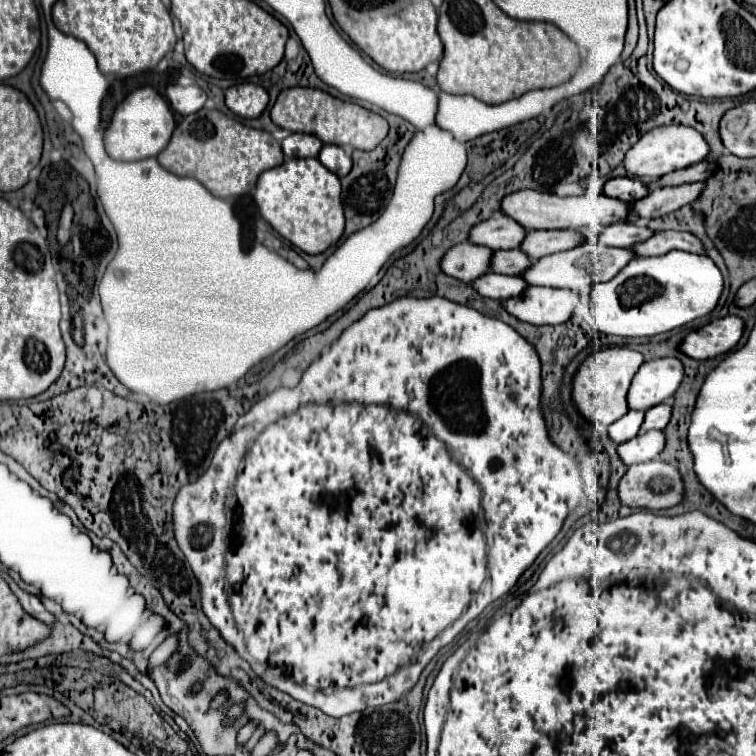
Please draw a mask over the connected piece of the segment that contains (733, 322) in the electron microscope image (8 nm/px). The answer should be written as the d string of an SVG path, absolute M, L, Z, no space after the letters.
M725 316L721 320L713 320L707 326L689 332L679 346L679 352L693 360L713 358L731 350L739 342L741 334L743 334L741 318Z

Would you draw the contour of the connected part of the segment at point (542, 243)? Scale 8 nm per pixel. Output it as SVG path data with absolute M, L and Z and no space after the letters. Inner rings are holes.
M533 230L521 242L521 250L535 262L547 254L581 246L583 242L585 238L571 230Z

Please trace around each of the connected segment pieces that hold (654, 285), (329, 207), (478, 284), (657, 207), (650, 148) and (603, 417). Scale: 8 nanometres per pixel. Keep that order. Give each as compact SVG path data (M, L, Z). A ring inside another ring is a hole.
M675 250L655 258L635 258L613 280L593 284L589 294L589 310L593 316L593 328L597 332L623 336L623 338L637 338L637 336L643 338L643 336L669 332L695 318L709 314L715 308L721 292L723 292L723 276L711 258L703 254Z
M295 158L265 170L255 186L255 204L261 216L293 246L307 254L321 254L335 244L345 226L341 184L317 158Z
M493 272L479 276L477 280L471 282L471 286L483 298L493 298L493 300L519 296L527 288L525 280L521 280L519 276L505 276L505 274L493 274Z
M703 182L681 184L675 188L657 188L645 198L631 202L629 214L625 220L629 224L635 224L639 220L649 220L649 218L671 214L673 210L679 210L681 206L693 202L701 194L701 190L703 190Z
M657 126L649 132L645 132L625 154L625 170L631 174L631 178L635 180L645 180L645 178L659 178L663 174L669 174L673 170L681 170L687 168L691 164L701 162L709 152L709 146L705 142L705 138L689 126Z
M611 346L611 348L593 352L589 358L581 362L571 382L571 398L573 398L573 406L577 408L577 412L587 420L599 422L605 426L619 420L623 414L629 412L625 394L629 390L631 378L635 376L641 364L643 364L643 356L629 348Z

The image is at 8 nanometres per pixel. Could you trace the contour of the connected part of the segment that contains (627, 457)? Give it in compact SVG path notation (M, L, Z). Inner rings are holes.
M649 430L649 432L639 432L635 438L619 444L617 454L623 460L623 464L633 466L633 464L653 460L661 452L663 446L665 446L663 432L661 430Z

